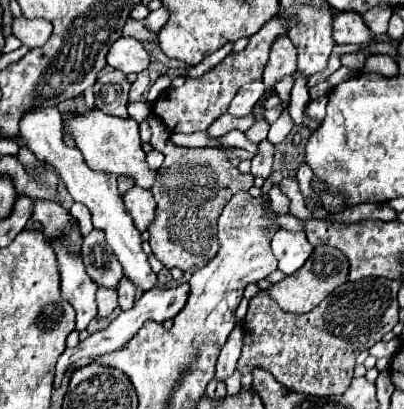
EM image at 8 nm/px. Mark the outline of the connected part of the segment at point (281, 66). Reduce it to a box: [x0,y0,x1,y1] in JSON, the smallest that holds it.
[263,37,297,97]

